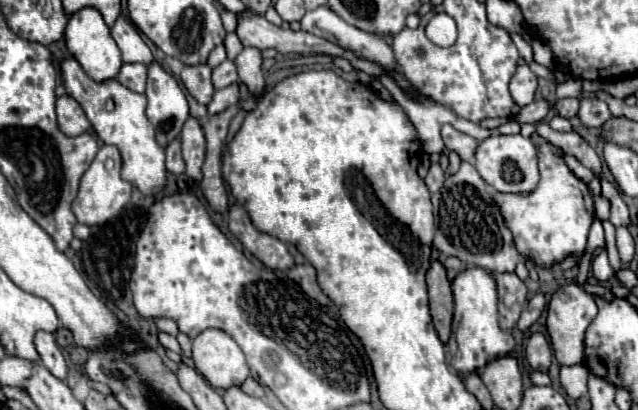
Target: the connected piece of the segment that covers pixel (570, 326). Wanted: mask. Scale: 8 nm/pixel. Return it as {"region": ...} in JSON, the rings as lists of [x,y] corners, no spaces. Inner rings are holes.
{"region":[[[566,284],[552,294],[550,304],[548,304],[546,328],[548,328],[550,342],[554,346],[556,360],[560,364],[572,366],[572,364],[584,362],[584,334],[586,334],[590,322],[596,318],[596,314],[598,314],[598,306],[596,306],[594,296],[578,284]]]}

